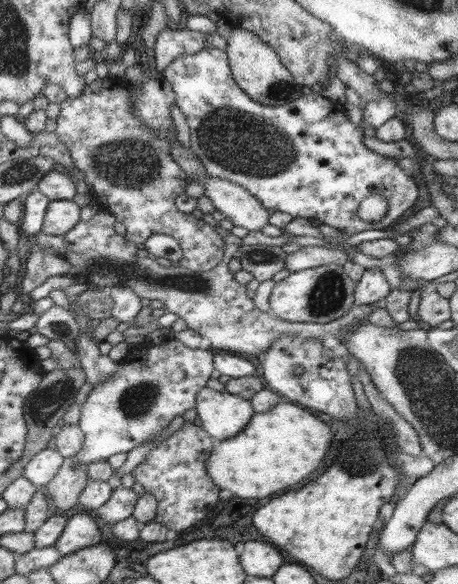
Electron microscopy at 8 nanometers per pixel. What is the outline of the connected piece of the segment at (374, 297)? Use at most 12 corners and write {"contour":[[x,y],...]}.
{"contour":[[376,267],[363,270],[353,304],[381,302],[391,288]]}

